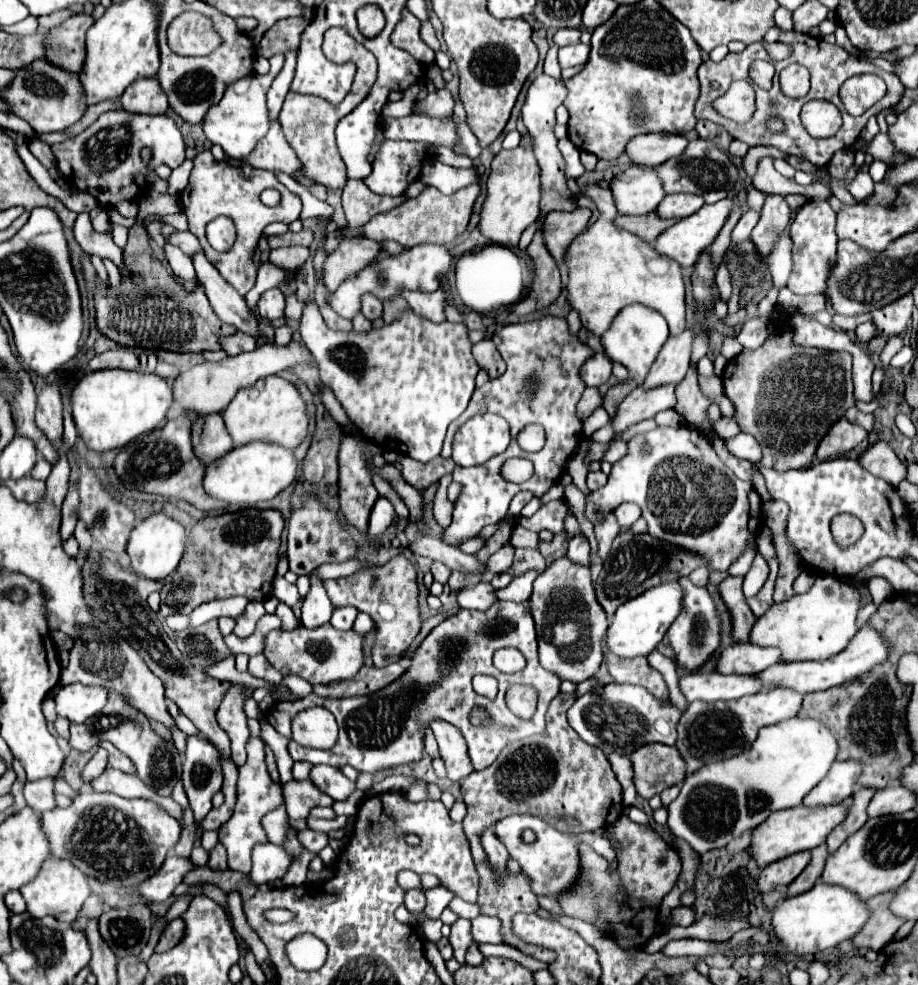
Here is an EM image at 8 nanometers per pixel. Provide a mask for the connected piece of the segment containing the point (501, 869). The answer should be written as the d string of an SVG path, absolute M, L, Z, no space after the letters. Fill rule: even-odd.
M486 830L486 832L482 834L482 846L484 846L484 852L486 852L486 856L488 856L490 866L492 866L500 876L504 876L504 874L506 874L508 852L506 852L506 848L500 840L496 840L496 836L494 836L492 830Z

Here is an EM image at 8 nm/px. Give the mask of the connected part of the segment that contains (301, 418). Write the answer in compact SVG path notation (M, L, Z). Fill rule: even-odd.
M264 376L256 384L240 388L228 408L222 412L224 426L232 436L234 446L244 446L256 440L266 440L270 444L280 444L284 448L296 448L308 432L308 416L304 400L298 390L280 376Z

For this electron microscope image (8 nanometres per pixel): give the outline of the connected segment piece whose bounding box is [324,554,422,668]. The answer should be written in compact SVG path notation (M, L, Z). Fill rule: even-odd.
M394 556L384 566L372 566L358 570L352 576L338 580L324 580L324 588L336 608L354 606L360 612L366 612L376 622L376 646L372 650L374 666L382 668L396 660L400 660L410 648L412 640L420 632L420 612L418 612L418 586L416 586L416 570L402 556ZM372 572L372 574L370 574Z

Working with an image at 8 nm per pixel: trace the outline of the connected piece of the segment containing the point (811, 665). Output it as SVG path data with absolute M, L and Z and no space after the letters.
M864 624L864 628L850 640L848 648L844 648L840 654L830 656L828 660L822 662L780 662L774 664L772 668L766 668L764 674L758 672L754 676L760 676L764 680L764 684L772 684L772 688L782 686L782 688L792 688L800 694L810 694L810 692L820 692L832 686L840 686L844 682L854 680L856 676L862 676L866 670L870 670L876 664L882 664L886 660L886 652L888 652L888 644L884 642L884 638L868 624Z

